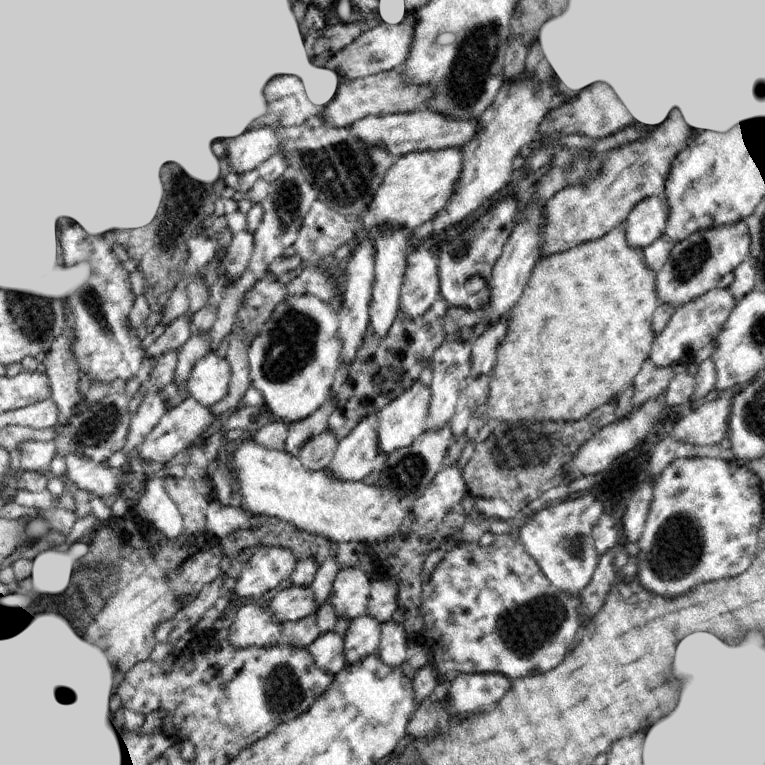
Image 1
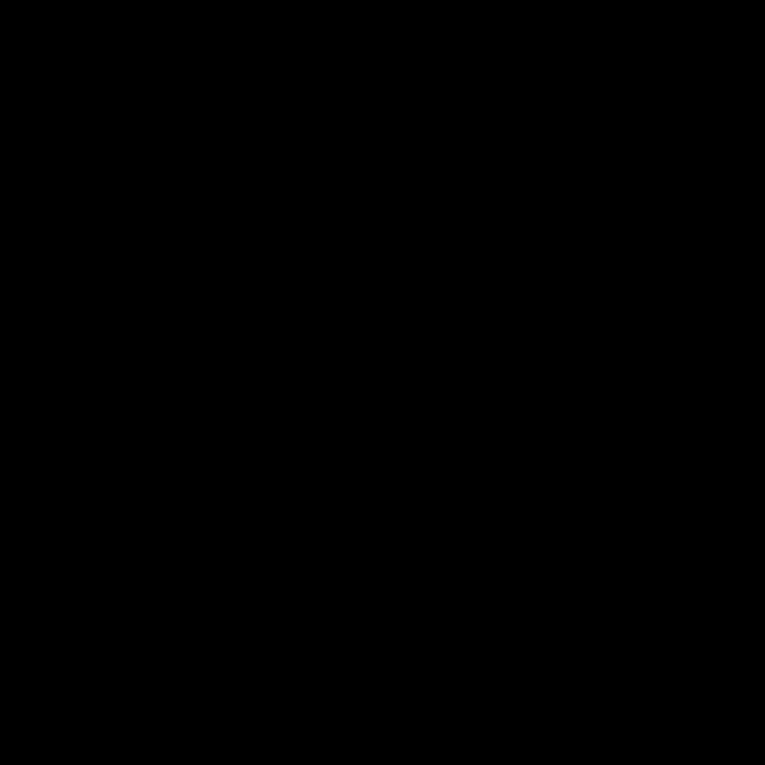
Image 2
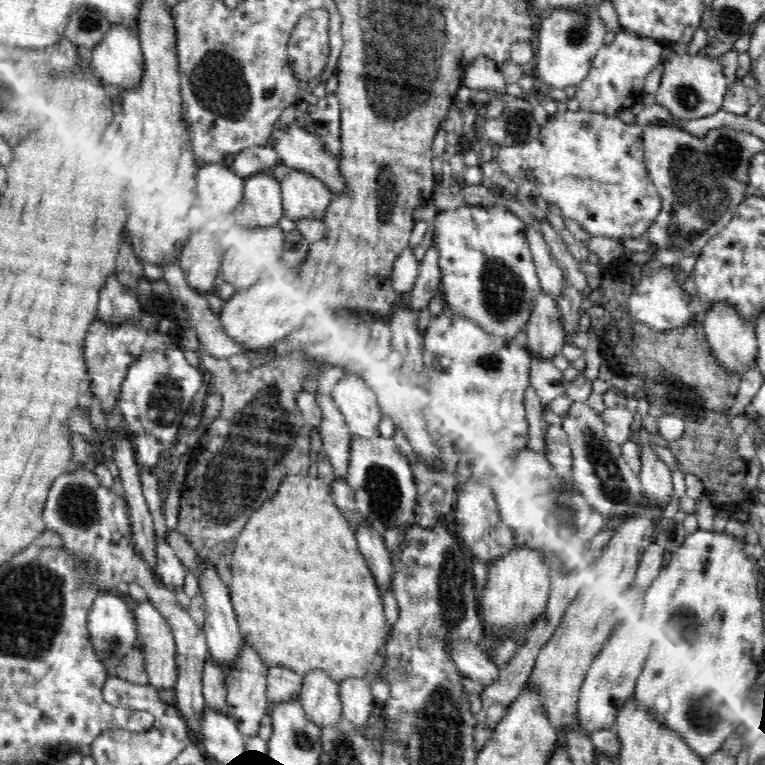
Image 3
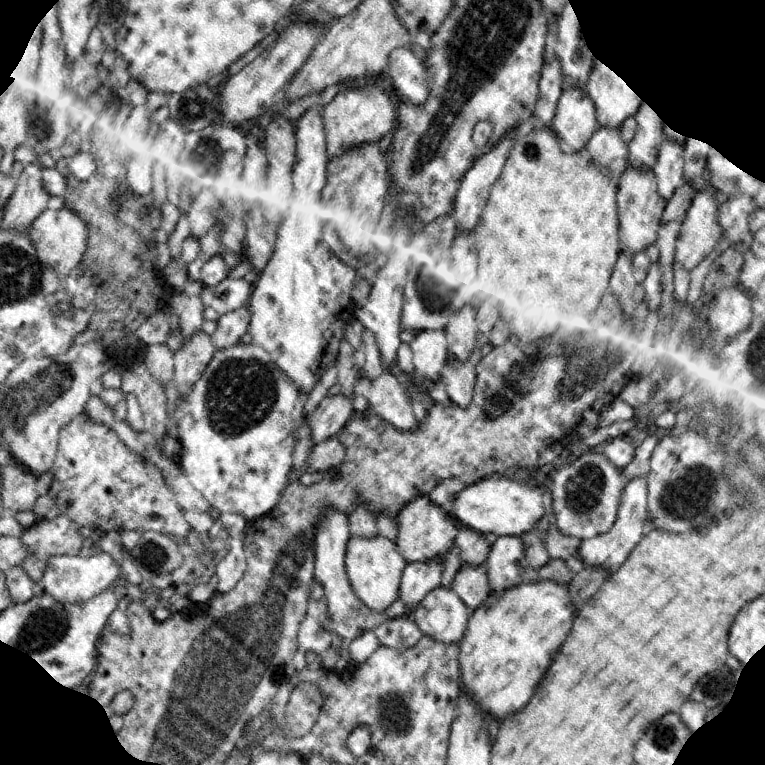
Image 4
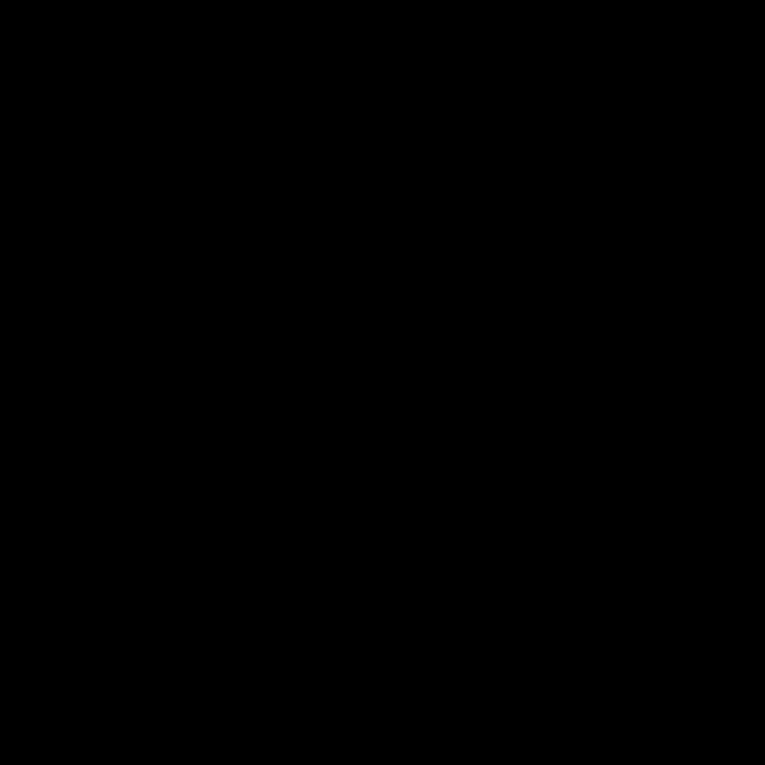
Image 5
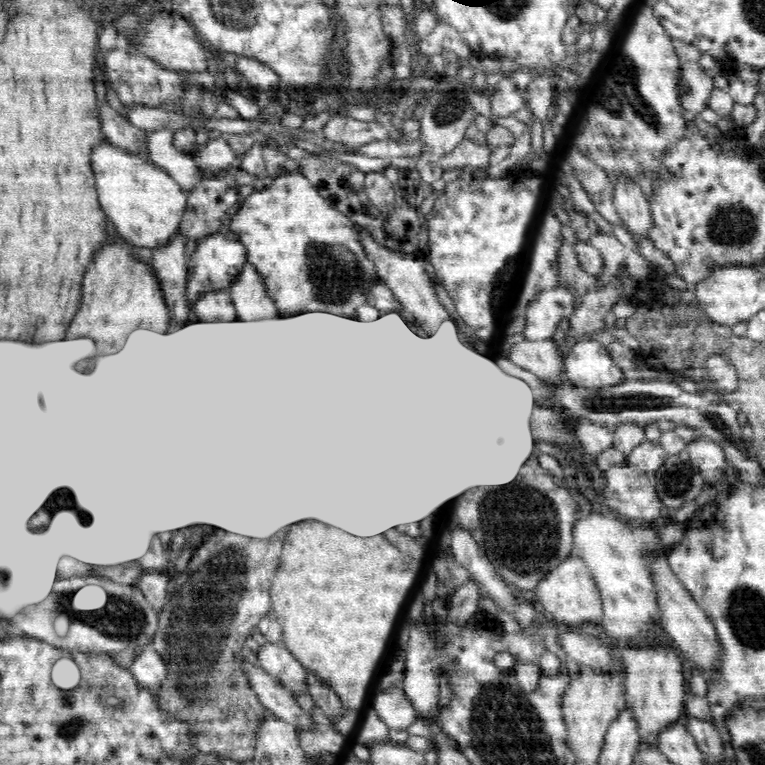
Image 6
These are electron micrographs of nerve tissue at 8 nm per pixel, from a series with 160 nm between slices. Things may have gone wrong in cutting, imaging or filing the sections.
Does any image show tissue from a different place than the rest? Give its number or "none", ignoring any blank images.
none

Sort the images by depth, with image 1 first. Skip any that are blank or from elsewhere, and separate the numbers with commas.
1, 3, 4, 6

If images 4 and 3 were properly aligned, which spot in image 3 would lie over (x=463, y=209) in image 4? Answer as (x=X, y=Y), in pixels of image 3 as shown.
(x=387, y=581)

